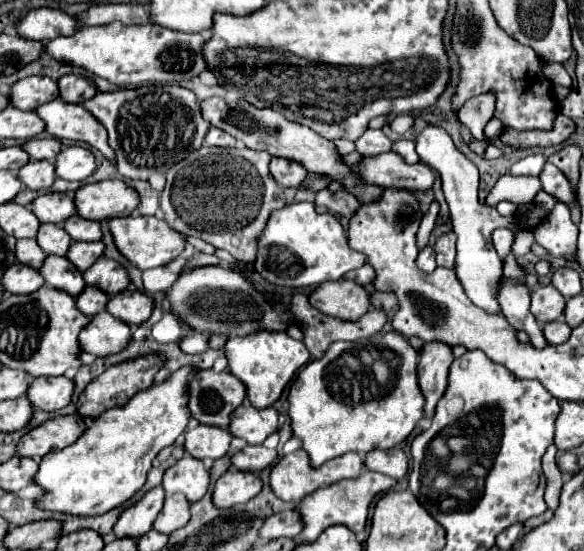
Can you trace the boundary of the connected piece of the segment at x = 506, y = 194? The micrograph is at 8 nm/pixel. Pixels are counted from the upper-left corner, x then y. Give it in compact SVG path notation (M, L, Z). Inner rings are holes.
M505 174L491 188L489 196L485 198L485 206L495 206L501 200L511 200L515 204L531 202L539 188L539 178L515 178L511 174Z

